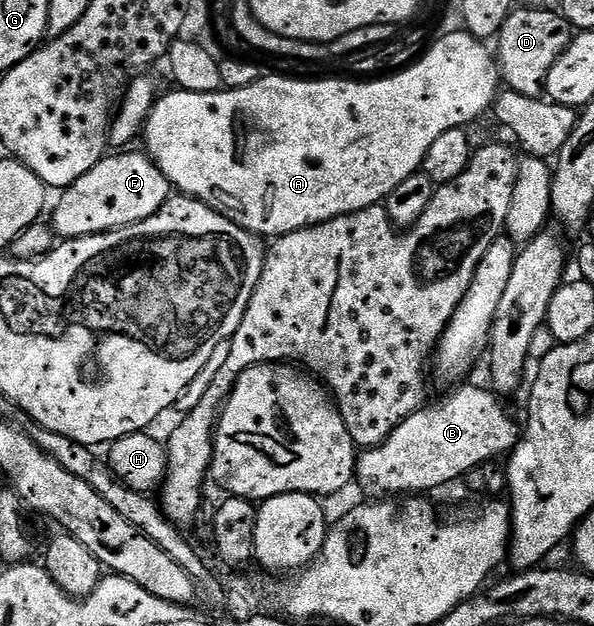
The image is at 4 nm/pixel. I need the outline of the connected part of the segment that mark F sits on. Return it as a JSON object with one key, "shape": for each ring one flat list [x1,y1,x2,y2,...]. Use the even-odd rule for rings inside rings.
{"shape":[[118,151,115,157,106,155,86,175,61,190,62,198,52,220,52,228,59,238,87,237,140,223,166,205,172,196,170,180,145,152,130,152,134,151]]}

